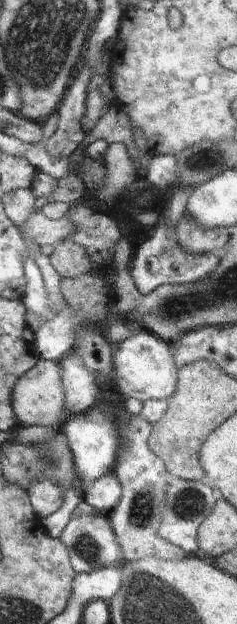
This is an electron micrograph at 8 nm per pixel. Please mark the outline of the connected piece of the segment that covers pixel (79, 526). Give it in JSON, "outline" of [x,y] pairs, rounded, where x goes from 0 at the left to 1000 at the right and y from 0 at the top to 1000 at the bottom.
{"outline":[[[451,824],[304,829],[266,848],[253,864],[291,885],[295,901],[321,920],[384,918],[435,907],[502,909],[527,899]]]}

